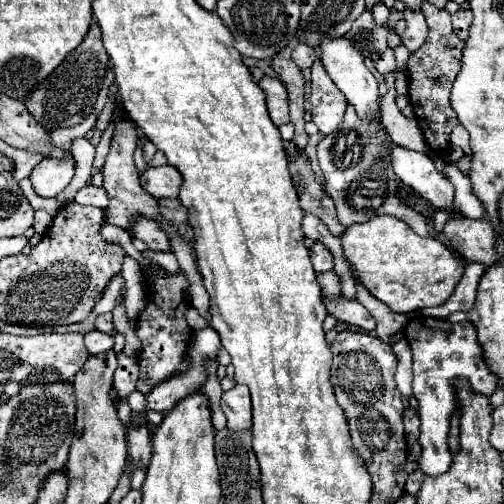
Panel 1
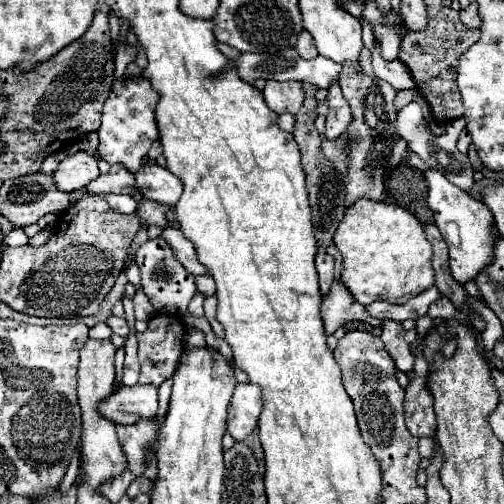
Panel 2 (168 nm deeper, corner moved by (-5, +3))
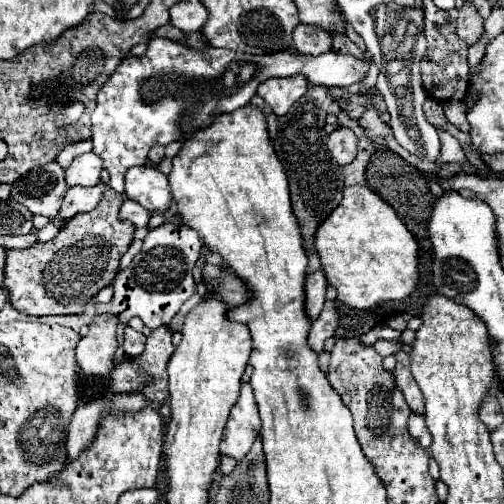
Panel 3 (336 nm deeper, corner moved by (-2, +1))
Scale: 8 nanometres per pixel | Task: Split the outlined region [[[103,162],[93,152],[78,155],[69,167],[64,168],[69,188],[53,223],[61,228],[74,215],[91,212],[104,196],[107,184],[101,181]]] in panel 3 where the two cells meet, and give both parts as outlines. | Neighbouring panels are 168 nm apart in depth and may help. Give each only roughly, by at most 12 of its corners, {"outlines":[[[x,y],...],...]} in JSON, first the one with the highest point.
{"outlines":[[[93,152],[64,168],[66,186],[96,186],[103,162]],[[107,184],[72,186],[53,223],[61,228],[74,215],[91,212]]]}

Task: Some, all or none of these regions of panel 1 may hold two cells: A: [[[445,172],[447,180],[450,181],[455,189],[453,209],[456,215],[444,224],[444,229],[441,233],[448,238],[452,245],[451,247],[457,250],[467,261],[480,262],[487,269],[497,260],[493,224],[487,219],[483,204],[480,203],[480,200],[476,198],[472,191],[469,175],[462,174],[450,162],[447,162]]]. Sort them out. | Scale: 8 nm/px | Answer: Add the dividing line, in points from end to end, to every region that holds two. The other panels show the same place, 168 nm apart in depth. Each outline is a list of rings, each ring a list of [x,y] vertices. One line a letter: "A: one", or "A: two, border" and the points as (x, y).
A: two, border (455, 215), (475, 219), (485, 216)

